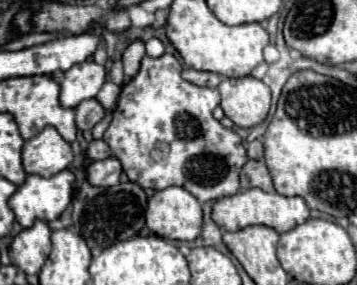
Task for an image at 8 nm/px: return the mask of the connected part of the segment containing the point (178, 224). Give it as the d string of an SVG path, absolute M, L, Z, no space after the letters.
M182 187L156 191L148 199L146 227L164 239L192 241L202 229L202 207L198 199Z

